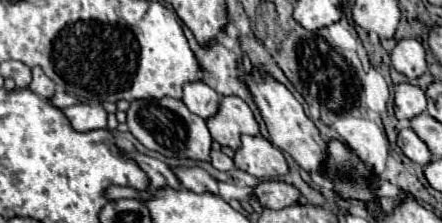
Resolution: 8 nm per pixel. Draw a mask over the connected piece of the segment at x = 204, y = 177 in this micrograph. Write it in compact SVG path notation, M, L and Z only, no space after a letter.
M179 167L179 169L175 169L175 175L179 177L181 185L193 193L213 193L213 195L219 193L217 179L213 179L207 171L199 169L199 167L191 167L191 169Z

